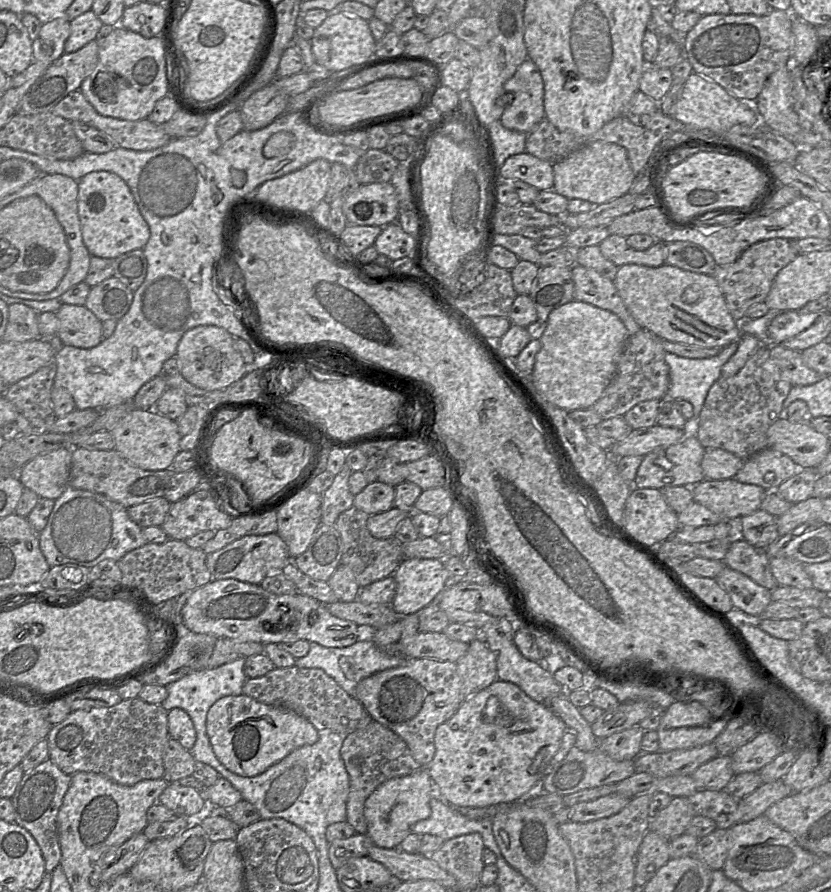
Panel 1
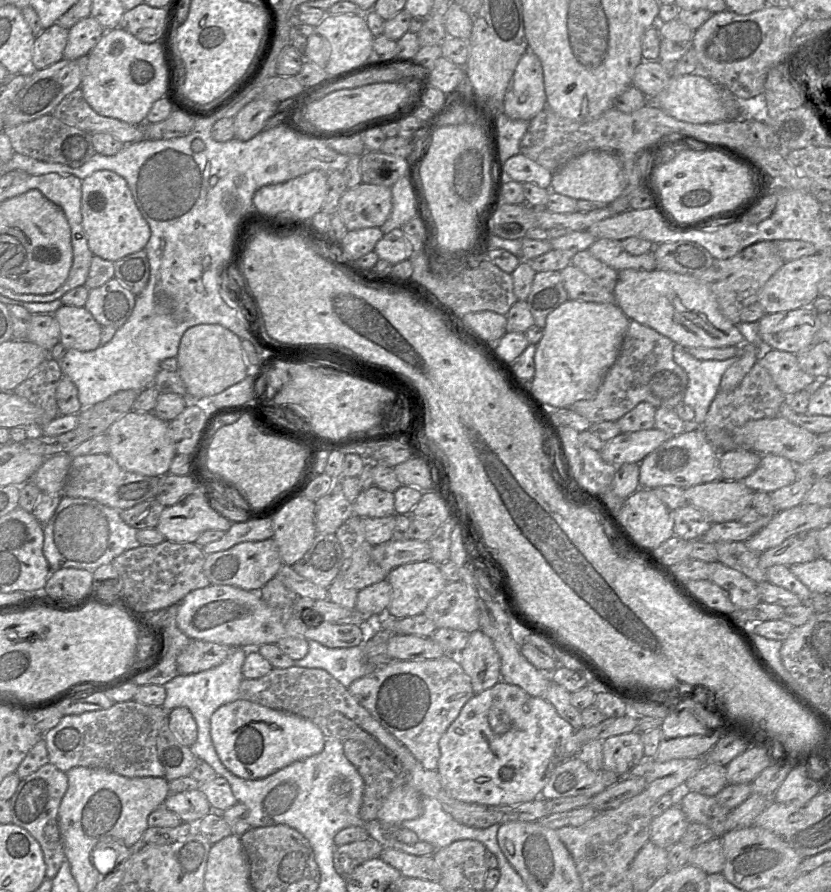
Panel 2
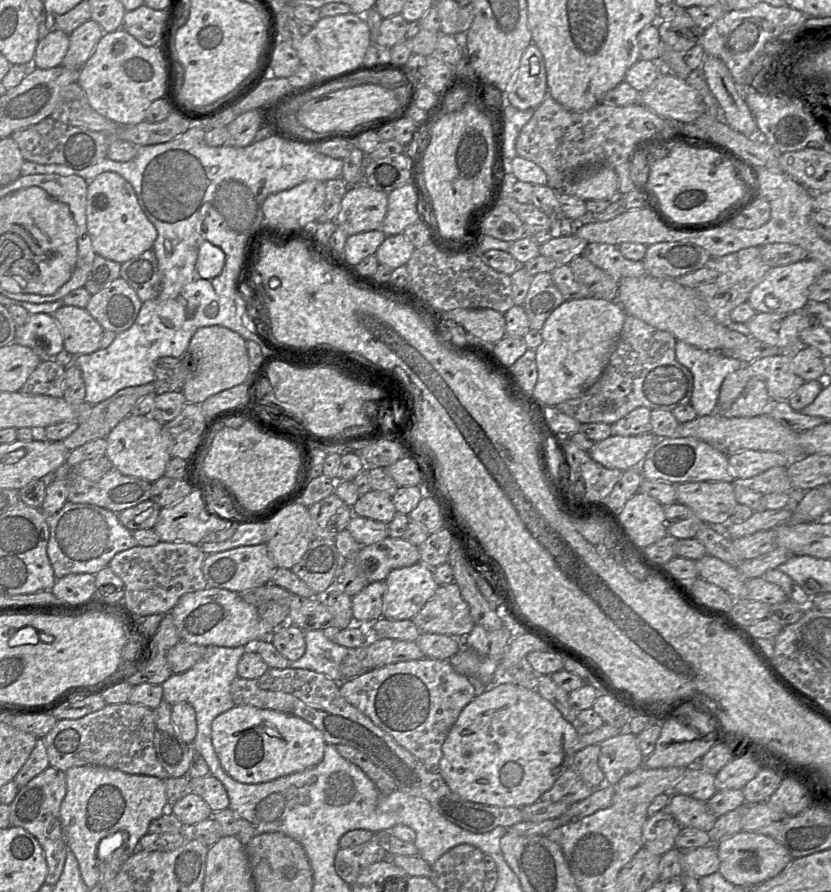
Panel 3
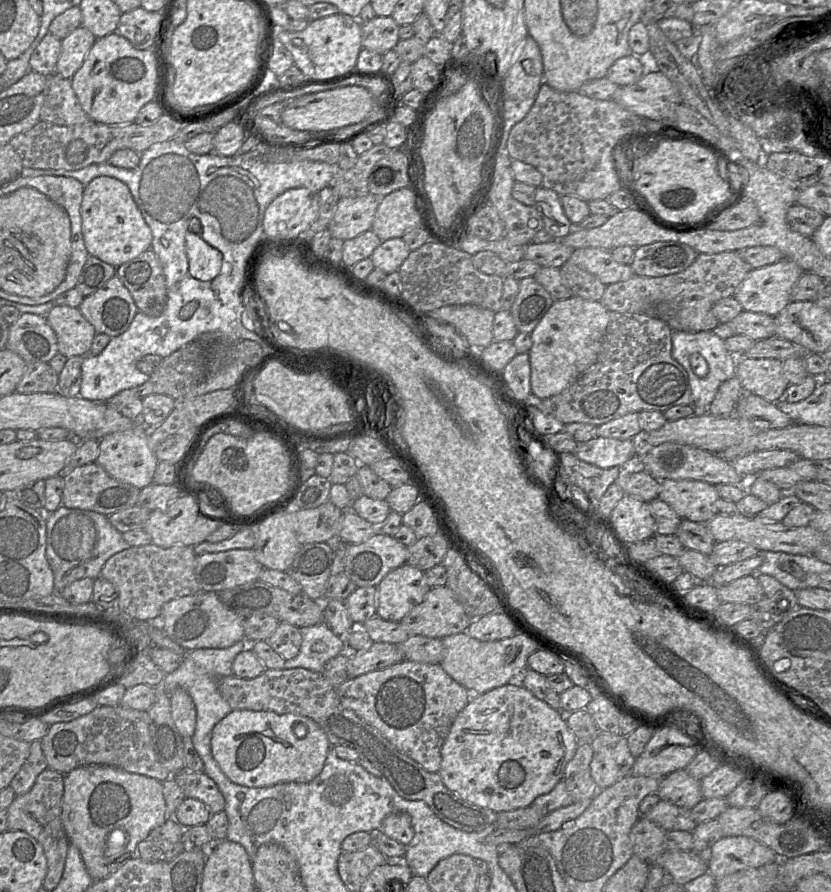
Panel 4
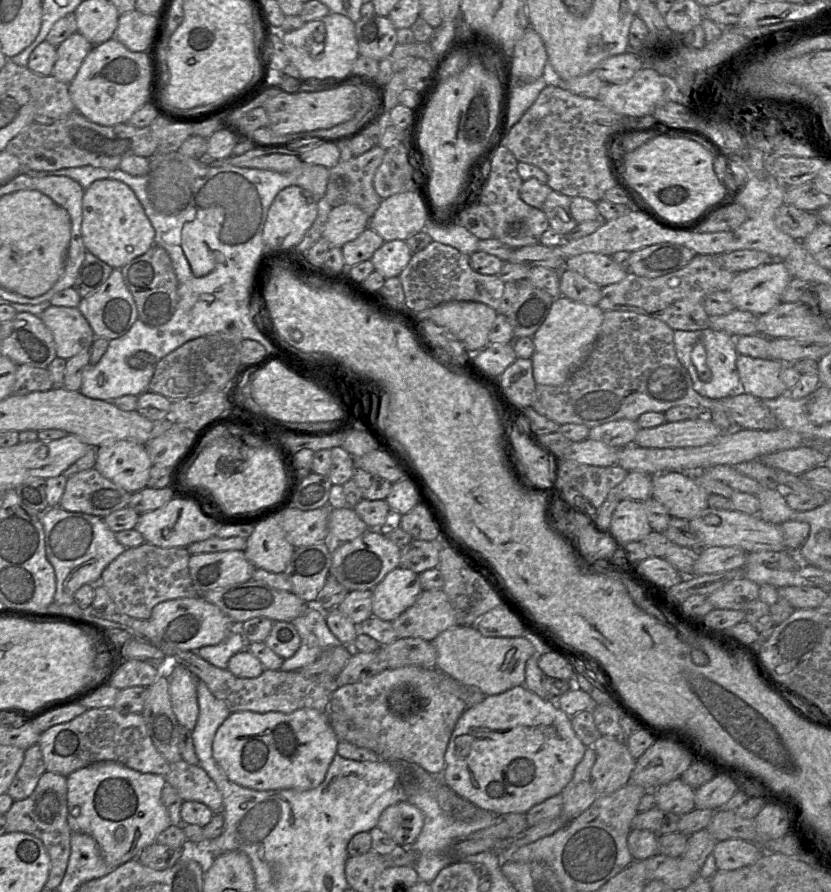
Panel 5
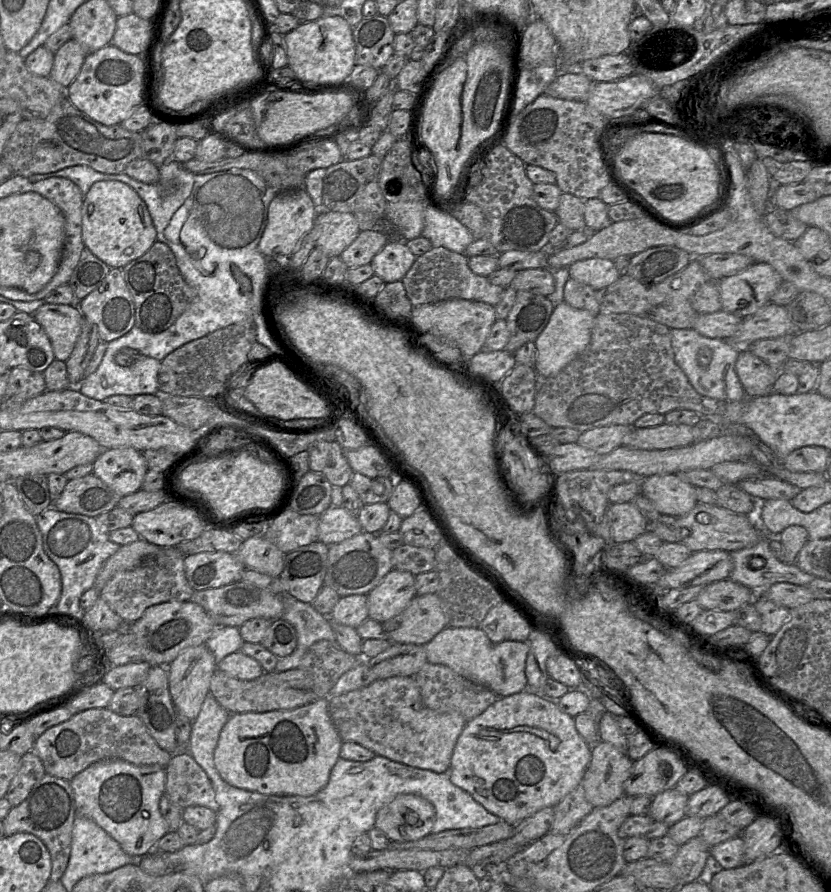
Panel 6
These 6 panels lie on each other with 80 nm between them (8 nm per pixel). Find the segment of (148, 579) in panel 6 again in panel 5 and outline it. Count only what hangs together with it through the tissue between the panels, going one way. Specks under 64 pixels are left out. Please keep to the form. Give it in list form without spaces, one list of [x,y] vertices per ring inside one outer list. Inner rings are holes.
[[[143,543],[116,557],[102,572],[99,583],[108,591],[117,612],[148,620],[153,608],[165,600],[199,595],[189,572],[190,556],[185,547],[160,548]]]

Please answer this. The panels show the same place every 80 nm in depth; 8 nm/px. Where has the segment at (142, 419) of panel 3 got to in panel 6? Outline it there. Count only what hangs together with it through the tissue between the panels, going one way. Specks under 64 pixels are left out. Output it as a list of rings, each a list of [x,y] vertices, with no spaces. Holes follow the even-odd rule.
[[[130,447],[103,449],[93,462],[93,473],[120,497],[142,489],[148,471],[143,452]]]

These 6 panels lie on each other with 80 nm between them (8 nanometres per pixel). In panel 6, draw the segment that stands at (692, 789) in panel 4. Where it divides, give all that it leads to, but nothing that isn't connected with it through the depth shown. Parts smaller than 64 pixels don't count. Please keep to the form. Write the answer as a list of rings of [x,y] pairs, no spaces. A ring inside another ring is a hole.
[[[674,787],[665,790],[652,797],[648,815],[656,821],[672,826],[686,816],[688,799],[688,795]]]

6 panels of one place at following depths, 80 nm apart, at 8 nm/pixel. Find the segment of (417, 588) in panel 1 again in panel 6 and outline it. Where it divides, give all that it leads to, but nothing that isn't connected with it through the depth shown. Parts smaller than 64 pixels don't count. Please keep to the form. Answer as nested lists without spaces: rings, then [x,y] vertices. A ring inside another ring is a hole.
[[[392,569],[367,594],[368,616],[380,623],[400,614],[416,596],[415,575]]]

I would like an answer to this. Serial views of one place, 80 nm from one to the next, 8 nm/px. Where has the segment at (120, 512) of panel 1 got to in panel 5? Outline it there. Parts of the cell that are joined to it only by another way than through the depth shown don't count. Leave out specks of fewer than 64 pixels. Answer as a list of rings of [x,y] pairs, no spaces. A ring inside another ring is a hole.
[[[60,506],[41,513],[45,551],[56,577],[54,602],[57,605],[74,603],[74,593],[85,584],[99,584],[104,569],[127,548],[120,544],[115,533],[103,518],[81,512],[69,512]]]

